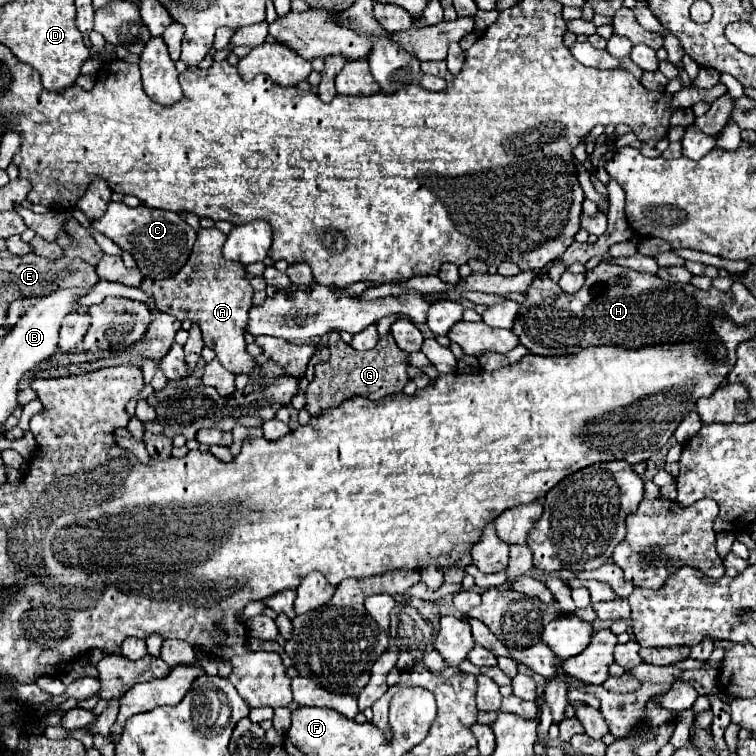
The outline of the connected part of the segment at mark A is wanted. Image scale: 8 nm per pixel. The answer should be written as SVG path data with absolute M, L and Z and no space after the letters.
M200 228L194 250L192 250L188 262L184 264L184 268L172 278L154 282L152 292L154 292L156 308L160 312L172 314L178 320L188 318L194 324L198 324L200 330L202 330L202 336L204 336L204 344L216 352L216 358L220 360L220 364L226 370L230 370L234 374L244 372L248 376L260 376L258 368L254 366L254 358L250 354L246 354L246 342L244 342L244 330L246 330L244 326L248 322L248 310L252 308L252 292L254 290L246 280L244 266L236 264L236 262L230 262L230 260L224 260L224 256L222 256L224 240L226 240L226 234L222 234L218 228Z

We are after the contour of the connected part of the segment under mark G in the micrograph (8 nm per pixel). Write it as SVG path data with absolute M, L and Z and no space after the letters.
M336 330L330 332L328 340L330 348L330 362L316 366L314 380L308 384L306 390L306 410L312 416L320 416L324 410L332 410L340 406L340 402L352 398L352 396L362 396L370 400L382 400L386 396L402 392L402 388L408 384L408 356L398 344L394 342L392 336L378 340L378 344L372 350L358 352L350 344L346 344Z

